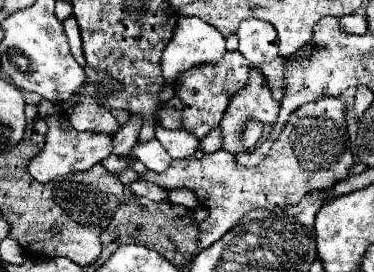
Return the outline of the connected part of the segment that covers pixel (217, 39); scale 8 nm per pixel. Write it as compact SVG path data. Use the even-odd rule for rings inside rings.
M179 16L170 43L162 53L162 76L166 83L172 83L182 71L204 64L206 61L218 61L222 59L222 55L224 55L224 37L222 33L218 33L218 29L210 27L198 17Z

